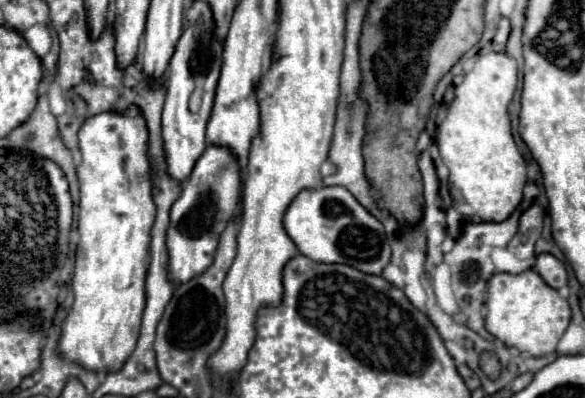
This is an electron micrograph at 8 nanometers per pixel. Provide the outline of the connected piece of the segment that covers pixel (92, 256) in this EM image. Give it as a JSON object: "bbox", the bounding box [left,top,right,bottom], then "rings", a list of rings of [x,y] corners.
{"bbox":[57,107,155,373],"rings":[[[129,107],[123,115],[101,113],[89,117],[79,129],[79,149],[81,165],[77,167],[77,177],[81,179],[81,201],[79,201],[79,243],[75,253],[75,273],[73,273],[73,305],[63,321],[61,337],[57,341],[57,353],[65,361],[73,361],[83,369],[93,369],[97,373],[117,371],[133,353],[141,313],[145,307],[145,273],[151,243],[151,227],[155,221],[155,205],[151,199],[151,179],[149,179],[149,159],[145,153],[147,145],[147,125],[137,107]]]}

